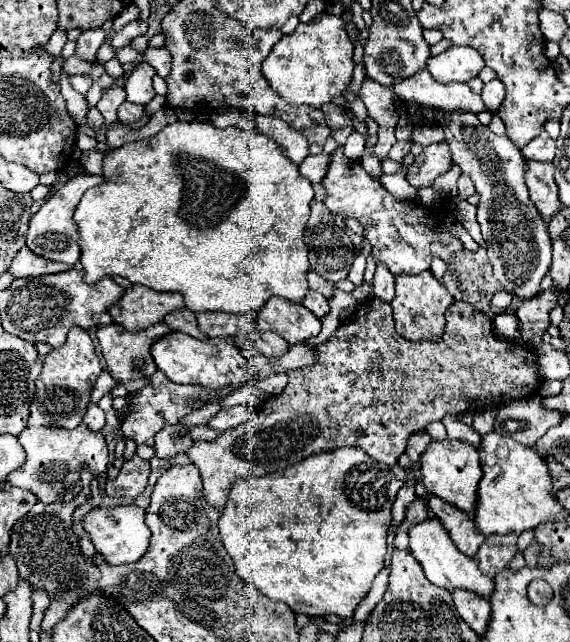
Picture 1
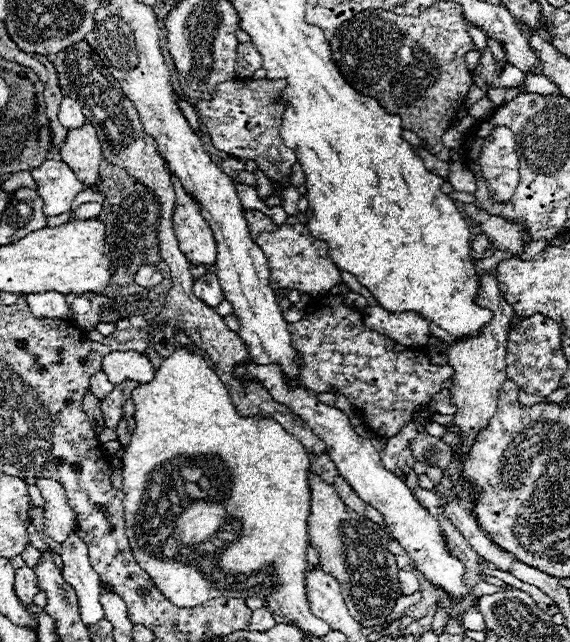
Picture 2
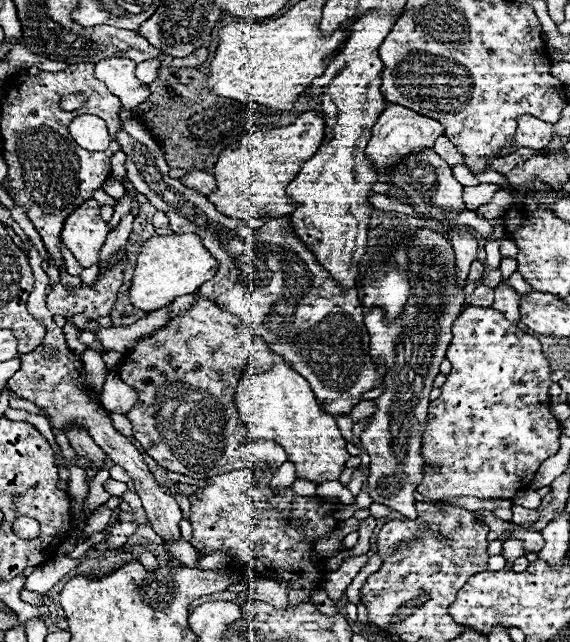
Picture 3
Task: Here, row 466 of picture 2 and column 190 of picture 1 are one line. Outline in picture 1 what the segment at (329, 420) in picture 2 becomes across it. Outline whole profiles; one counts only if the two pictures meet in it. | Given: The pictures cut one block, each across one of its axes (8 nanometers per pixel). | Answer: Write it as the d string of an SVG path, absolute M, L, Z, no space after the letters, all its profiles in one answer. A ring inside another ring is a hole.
M172 332L152 346L152 358L158 370L162 370L176 384L198 384L208 390L222 390L228 386L242 388L248 382L256 382L260 378L260 372L258 368L256 372L250 372L250 362L232 342L232 338L208 338L202 342L188 334Z

